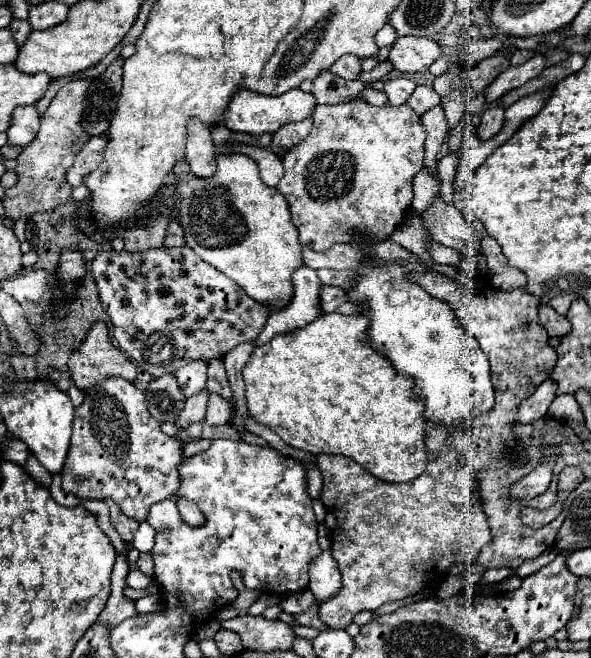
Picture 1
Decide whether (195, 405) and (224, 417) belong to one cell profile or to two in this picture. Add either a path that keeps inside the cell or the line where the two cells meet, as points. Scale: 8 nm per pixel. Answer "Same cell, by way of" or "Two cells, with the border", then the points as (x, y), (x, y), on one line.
Two cells, with the border (204, 420), (206, 410), (208, 407), (208, 400), (211, 393)

